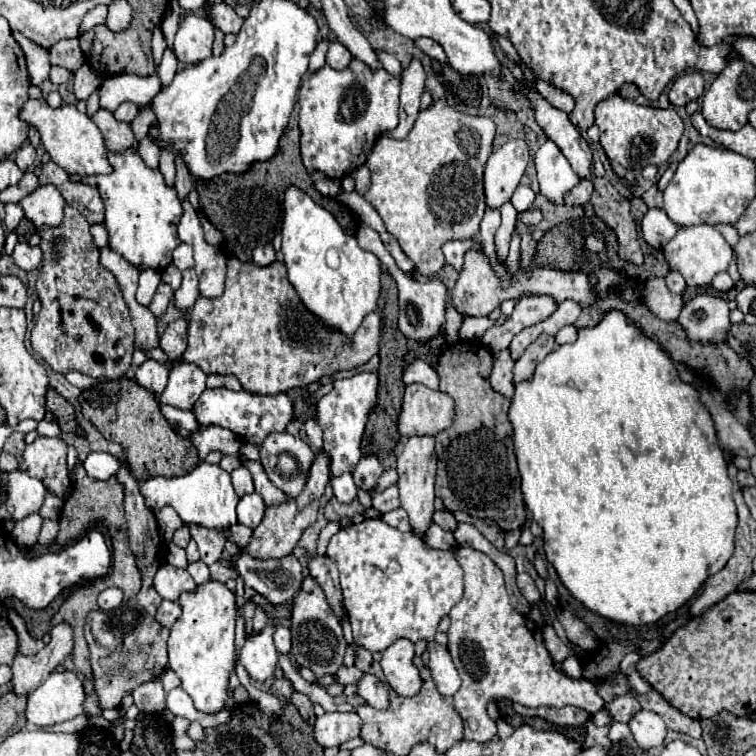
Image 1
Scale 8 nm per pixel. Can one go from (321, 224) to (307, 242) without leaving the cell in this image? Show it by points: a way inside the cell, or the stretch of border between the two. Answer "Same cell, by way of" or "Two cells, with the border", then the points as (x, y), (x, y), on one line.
Same cell, by way of (318, 236)

